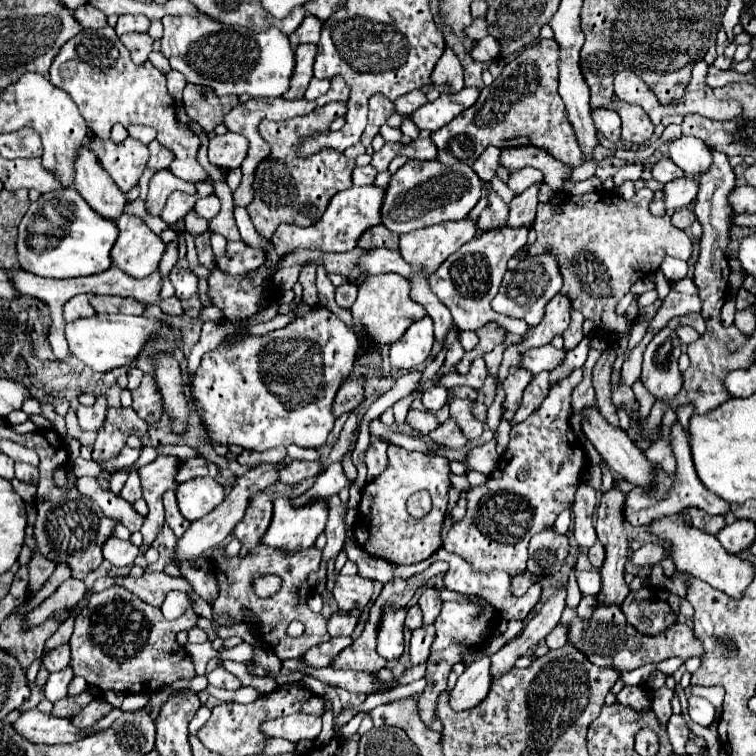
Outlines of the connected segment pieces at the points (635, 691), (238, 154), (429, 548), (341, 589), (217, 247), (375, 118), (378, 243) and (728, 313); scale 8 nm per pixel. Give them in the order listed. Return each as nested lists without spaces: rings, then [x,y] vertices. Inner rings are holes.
[[[625,687],[617,695],[617,701],[621,701],[621,705],[633,707],[635,711],[641,711],[641,709],[649,709],[651,707],[647,695],[643,693],[643,687]]]
[[[237,133],[215,135],[209,139],[209,163],[219,169],[235,169],[247,155],[247,141]]]
[[[389,445],[387,459],[385,471],[369,481],[361,491],[359,517],[357,525],[353,525],[353,535],[359,547],[371,557],[385,559],[395,565],[413,565],[427,559],[441,547],[441,527],[447,515],[447,491],[451,487],[449,459],[443,455],[411,453],[397,445]],[[415,491],[429,491],[433,499],[431,511],[421,519],[411,517],[405,507],[409,495]]]
[[[339,575],[333,587],[333,597],[339,603],[339,609],[343,611],[365,609],[371,595],[373,595],[373,581],[363,579],[359,575],[353,575],[353,577]]]
[[[209,231],[209,233],[211,233],[211,247],[213,247],[213,253],[215,253],[215,257],[219,259],[219,257],[225,255],[225,243],[227,243],[227,239],[225,239],[223,235],[219,235],[219,233],[213,233],[213,231]]]
[[[379,93],[371,97],[369,105],[369,123],[362,134],[360,142],[365,142],[365,147],[371,145],[373,137],[379,133],[379,127],[395,113],[393,103],[387,97],[381,97]]]
[[[375,225],[369,227],[361,239],[357,241],[357,247],[361,249],[375,249],[375,247],[385,247],[385,249],[397,249],[397,241],[399,235],[397,233],[389,233],[389,229],[385,229],[383,225]]]
[[[727,299],[727,303],[723,305],[723,311],[721,311],[721,323],[725,327],[729,327],[733,323],[733,317],[735,317],[735,301]]]

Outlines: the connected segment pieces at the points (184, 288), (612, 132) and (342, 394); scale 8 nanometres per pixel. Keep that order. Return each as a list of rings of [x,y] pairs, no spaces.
[[[173,269],[169,273],[169,279],[171,279],[171,283],[175,287],[175,295],[179,299],[189,299],[191,295],[197,293],[197,277],[191,271],[187,271],[187,269]]]
[[[597,109],[597,113],[593,113],[593,121],[595,121],[597,131],[605,139],[609,139],[611,143],[621,141],[621,119],[617,117],[617,113],[609,109]]]
[[[347,377],[341,383],[341,387],[339,387],[339,391],[337,391],[335,399],[333,399],[333,415],[339,417],[343,413],[351,413],[357,405],[361,405],[361,401],[365,399],[363,389],[365,389],[365,385],[363,385],[361,379]]]

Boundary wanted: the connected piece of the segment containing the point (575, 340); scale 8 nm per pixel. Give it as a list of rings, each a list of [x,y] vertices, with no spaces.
[[[571,311],[571,323],[569,323],[567,331],[563,333],[563,339],[565,339],[565,349],[575,349],[575,347],[579,345],[579,341],[583,339],[581,325],[583,325],[583,317],[581,317],[581,313]]]

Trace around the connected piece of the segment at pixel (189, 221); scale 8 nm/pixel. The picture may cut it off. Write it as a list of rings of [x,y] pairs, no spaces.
[[[195,209],[185,217],[185,229],[191,233],[191,235],[199,235],[199,233],[205,233],[209,231],[209,221],[195,215]]]

